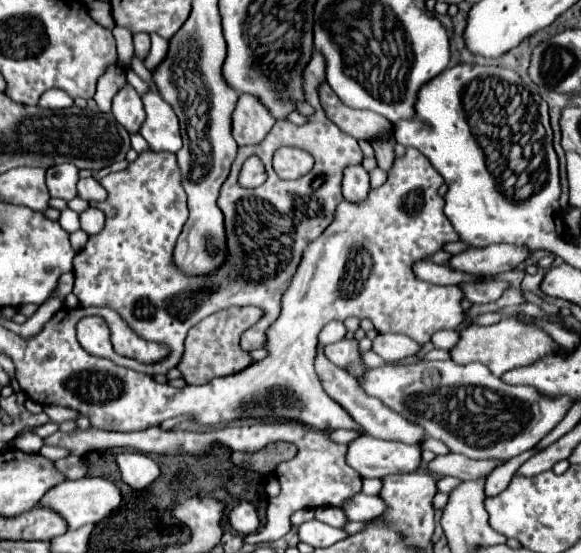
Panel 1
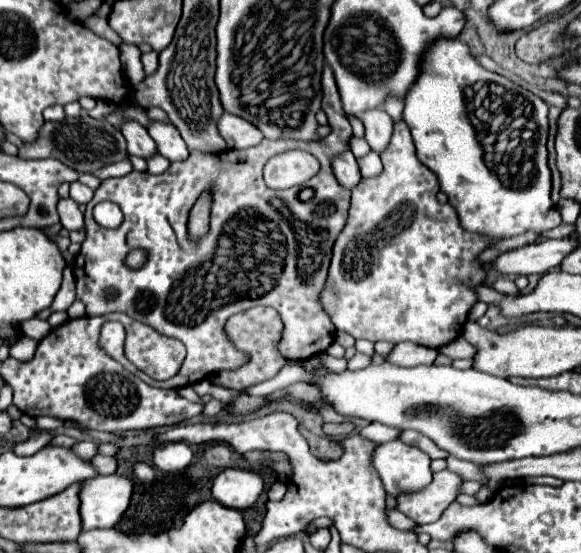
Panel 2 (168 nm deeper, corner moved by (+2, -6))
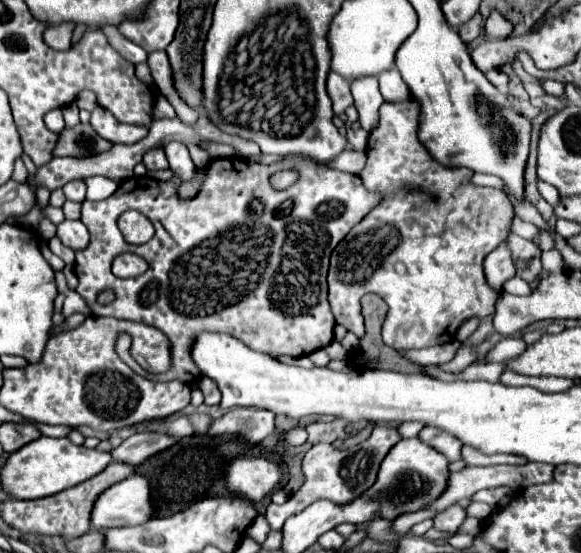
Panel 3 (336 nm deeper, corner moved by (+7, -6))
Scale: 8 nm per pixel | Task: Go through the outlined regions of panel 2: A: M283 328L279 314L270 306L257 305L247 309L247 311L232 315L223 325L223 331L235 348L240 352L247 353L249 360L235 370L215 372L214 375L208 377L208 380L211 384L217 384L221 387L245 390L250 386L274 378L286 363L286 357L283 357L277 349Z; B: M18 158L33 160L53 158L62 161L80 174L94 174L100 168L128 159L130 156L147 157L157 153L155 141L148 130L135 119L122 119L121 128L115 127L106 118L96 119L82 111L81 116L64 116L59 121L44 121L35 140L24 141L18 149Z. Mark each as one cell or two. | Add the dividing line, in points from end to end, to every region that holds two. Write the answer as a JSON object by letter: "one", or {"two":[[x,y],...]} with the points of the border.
{"A":"one","B":{"two":[[120,129],[126,144],[126,150],[130,155]]}}

